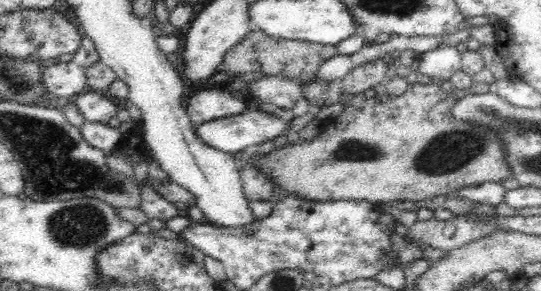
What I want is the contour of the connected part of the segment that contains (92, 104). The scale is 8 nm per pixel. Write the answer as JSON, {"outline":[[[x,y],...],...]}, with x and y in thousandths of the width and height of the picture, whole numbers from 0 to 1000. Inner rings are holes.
{"outline":[[[159,309],[142,323],[142,361],[146,392],[157,405],[157,419],[176,419],[198,430],[203,405],[214,399],[226,361],[205,337],[198,337],[190,316]]]}

